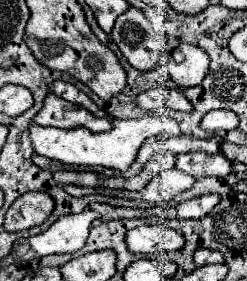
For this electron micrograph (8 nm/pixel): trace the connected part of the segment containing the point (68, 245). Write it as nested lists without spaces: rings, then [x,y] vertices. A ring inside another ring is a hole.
[[[90,209],[76,215],[64,215],[56,223],[52,223],[44,233],[34,235],[26,241],[32,253],[36,253],[36,257],[44,257],[52,253],[76,253],[84,247],[88,239],[90,223],[98,217],[100,215]]]

